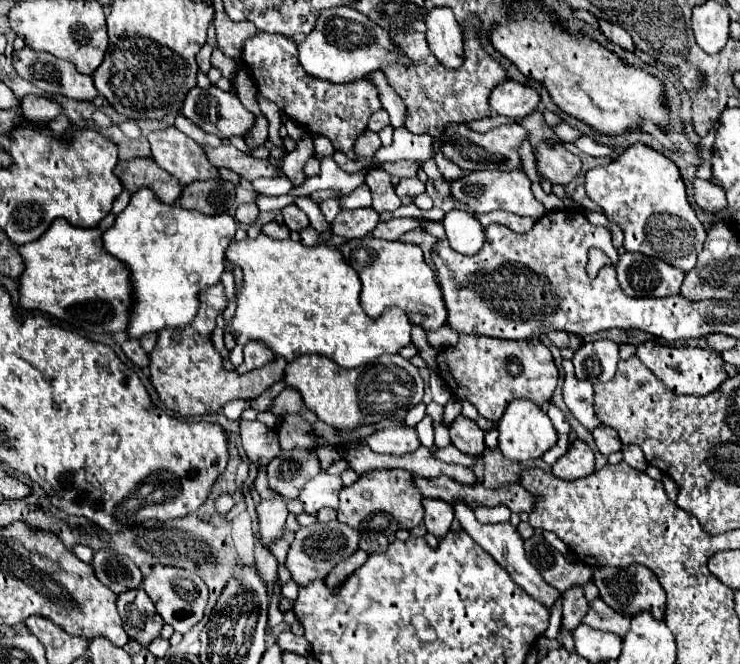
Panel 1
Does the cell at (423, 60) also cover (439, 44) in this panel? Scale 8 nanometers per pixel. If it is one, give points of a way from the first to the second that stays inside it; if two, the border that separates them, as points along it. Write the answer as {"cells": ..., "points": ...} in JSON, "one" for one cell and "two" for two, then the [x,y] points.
{"cells":"two","points":[[425,34],[429,49],[439,60],[439,63],[442,63],[445,69],[455,70],[459,69],[464,61],[464,35],[462,28]]}

